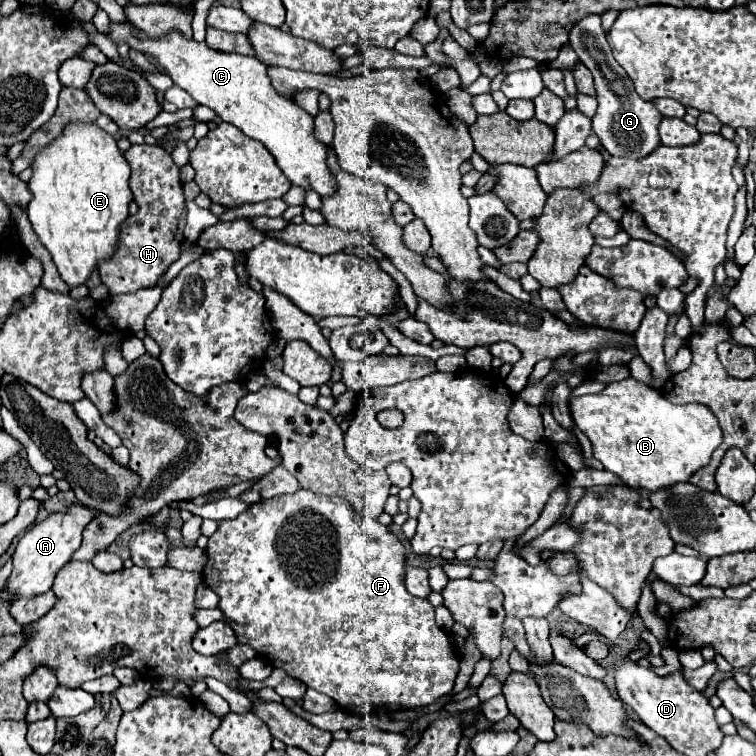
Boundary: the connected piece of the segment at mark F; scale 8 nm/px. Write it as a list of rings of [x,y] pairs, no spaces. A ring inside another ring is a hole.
[[[300,489],[290,495],[280,495],[274,499],[266,499],[256,503],[246,513],[240,513],[232,521],[220,521],[216,533],[208,539],[206,549],[208,563],[202,571],[204,583],[220,597],[218,609],[224,615],[224,623],[230,625],[236,633],[238,643],[244,643],[256,651],[258,657],[268,659],[274,667],[284,669],[290,677],[302,681],[306,687],[316,689],[338,703],[338,707],[356,711],[356,713],[392,713],[392,709],[414,709],[426,707],[448,695],[454,687],[456,675],[460,671],[460,661],[452,651],[450,635],[442,631],[434,621],[434,607],[428,599],[418,599],[406,591],[404,575],[406,575],[406,551],[396,535],[388,531],[388,527],[380,525],[376,519],[360,519],[346,501],[338,501],[338,497],[318,497],[308,489]]]

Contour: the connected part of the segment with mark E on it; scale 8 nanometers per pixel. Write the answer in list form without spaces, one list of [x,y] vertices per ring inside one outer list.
[[[70,123],[64,127],[60,137],[36,153],[32,161],[32,177],[28,181],[32,199],[26,213],[34,233],[50,251],[60,277],[70,287],[82,285],[98,267],[98,261],[112,255],[118,241],[118,225],[128,217],[128,203],[132,201],[128,179],[130,167],[118,151],[114,137],[96,123]]]

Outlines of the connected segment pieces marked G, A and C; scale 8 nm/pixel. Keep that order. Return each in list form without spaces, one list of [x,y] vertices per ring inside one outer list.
[[[590,15],[590,17],[584,17],[582,21],[578,21],[578,25],[574,25],[574,29],[570,33],[570,47],[578,53],[580,61],[594,75],[596,93],[598,93],[598,111],[592,119],[592,131],[600,137],[604,149],[610,155],[630,157],[630,159],[642,159],[642,157],[650,155],[660,145],[658,125],[662,121],[662,115],[652,103],[646,103],[638,97],[630,77],[614,61],[612,49],[600,27],[600,17]]]
[[[70,503],[66,511],[48,515],[44,521],[32,525],[26,535],[18,541],[18,547],[14,551],[14,567],[12,575],[6,583],[6,587],[20,597],[34,597],[40,593],[46,593],[52,589],[52,581],[56,573],[70,561],[72,553],[82,543],[82,531],[84,527],[94,519],[94,511],[80,503]]]
[[[112,23],[112,33],[108,35],[114,43],[126,43],[140,53],[152,55],[170,75],[170,79],[192,95],[200,105],[210,107],[216,115],[238,127],[246,137],[260,141],[276,159],[276,165],[288,177],[292,185],[302,189],[312,189],[320,197],[330,197],[336,191],[336,179],[326,165],[328,147],[314,137],[314,119],[310,113],[300,109],[298,105],[290,105],[290,101],[282,101],[276,89],[270,85],[268,67],[260,63],[256,57],[242,57],[230,53],[212,51],[204,43],[194,43],[192,39],[184,39],[178,31],[170,33],[164,39],[152,41],[134,25],[116,25]]]

